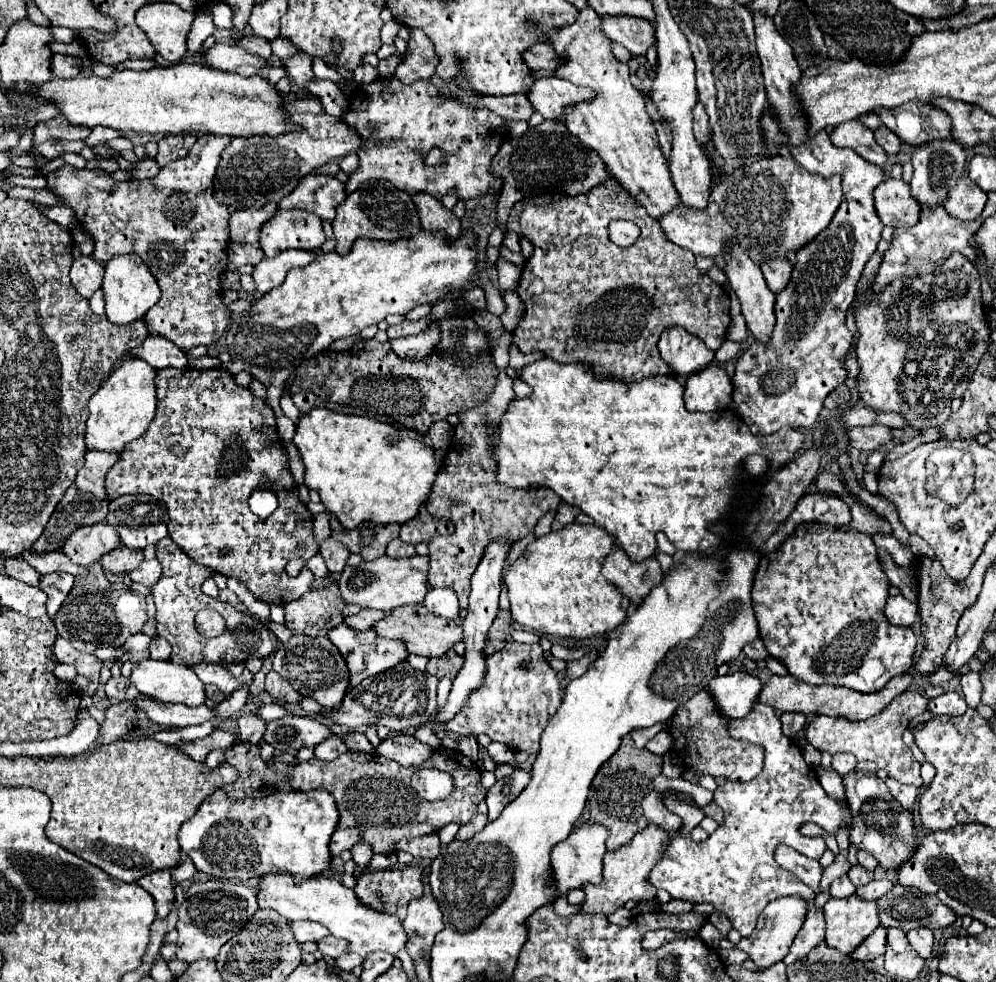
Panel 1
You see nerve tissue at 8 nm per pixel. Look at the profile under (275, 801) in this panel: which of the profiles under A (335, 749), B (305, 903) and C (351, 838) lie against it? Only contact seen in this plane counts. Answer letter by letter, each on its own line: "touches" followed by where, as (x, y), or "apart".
A: apart
B: touches (290, 875)
C: touches (329, 843)

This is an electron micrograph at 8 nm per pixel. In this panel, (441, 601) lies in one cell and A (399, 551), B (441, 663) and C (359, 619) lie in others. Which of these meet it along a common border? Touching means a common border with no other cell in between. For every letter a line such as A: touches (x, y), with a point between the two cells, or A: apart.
A: apart
B: apart
C: apart

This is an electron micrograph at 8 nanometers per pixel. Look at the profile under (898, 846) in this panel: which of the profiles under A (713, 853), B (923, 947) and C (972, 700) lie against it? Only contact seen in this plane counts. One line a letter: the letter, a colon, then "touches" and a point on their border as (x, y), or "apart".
A: touches (850, 815)
B: apart
C: apart

